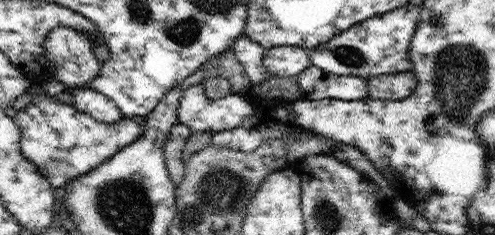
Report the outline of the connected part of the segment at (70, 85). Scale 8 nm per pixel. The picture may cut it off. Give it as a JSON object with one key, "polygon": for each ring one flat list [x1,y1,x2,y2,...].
{"polygon":[[70,26,54,28,44,40,45,55,51,61,53,75,57,81,64,82,68,89,87,87,100,73,100,62,93,52,94,36,79,32]]}

